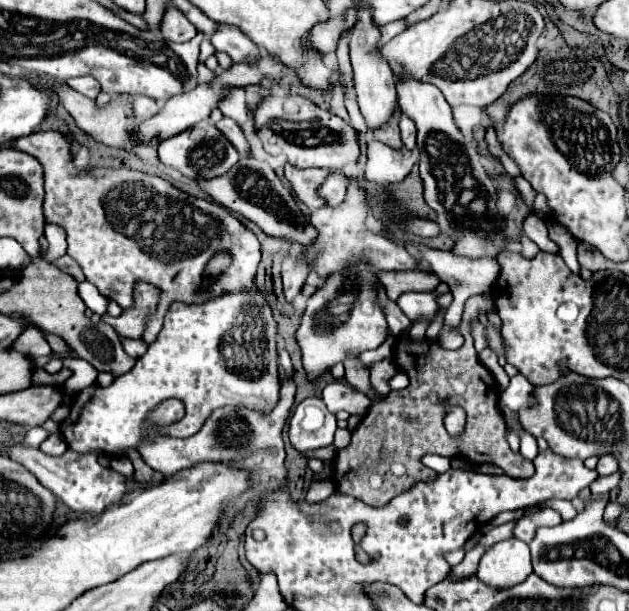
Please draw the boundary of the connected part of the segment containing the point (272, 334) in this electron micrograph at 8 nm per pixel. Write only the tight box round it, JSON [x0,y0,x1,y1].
[60,287,280,457]

